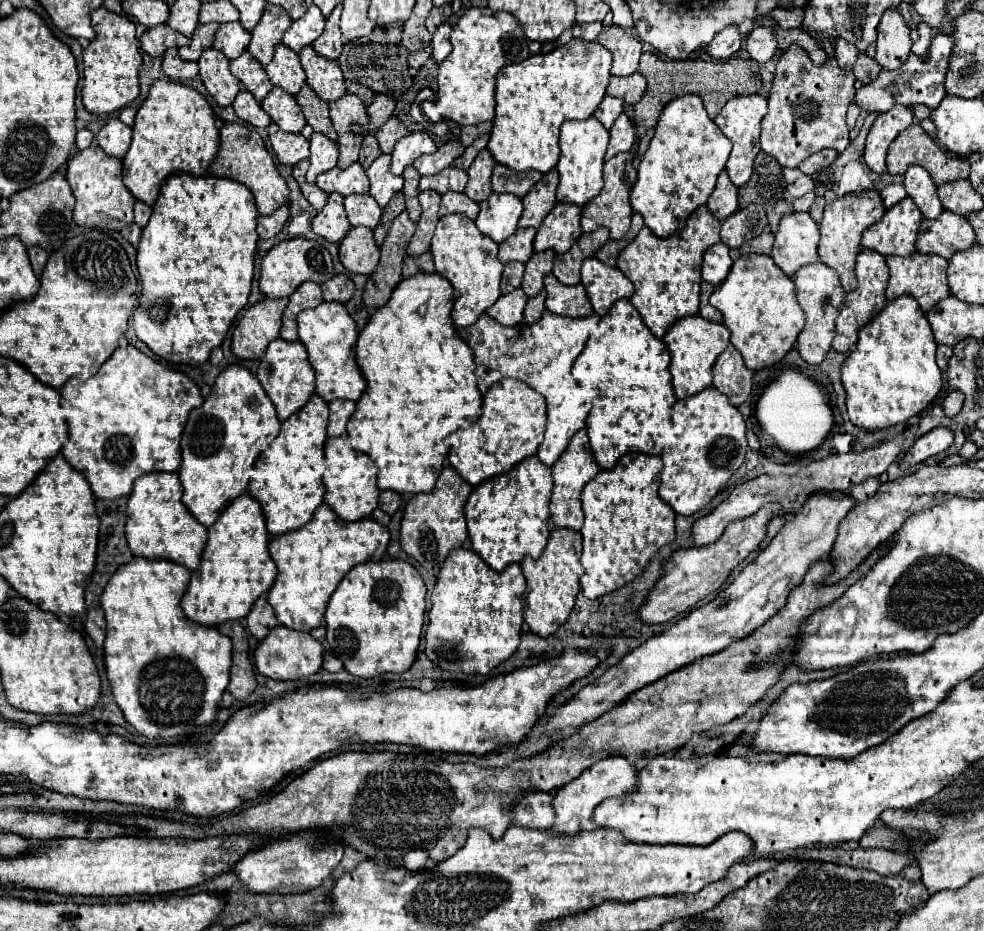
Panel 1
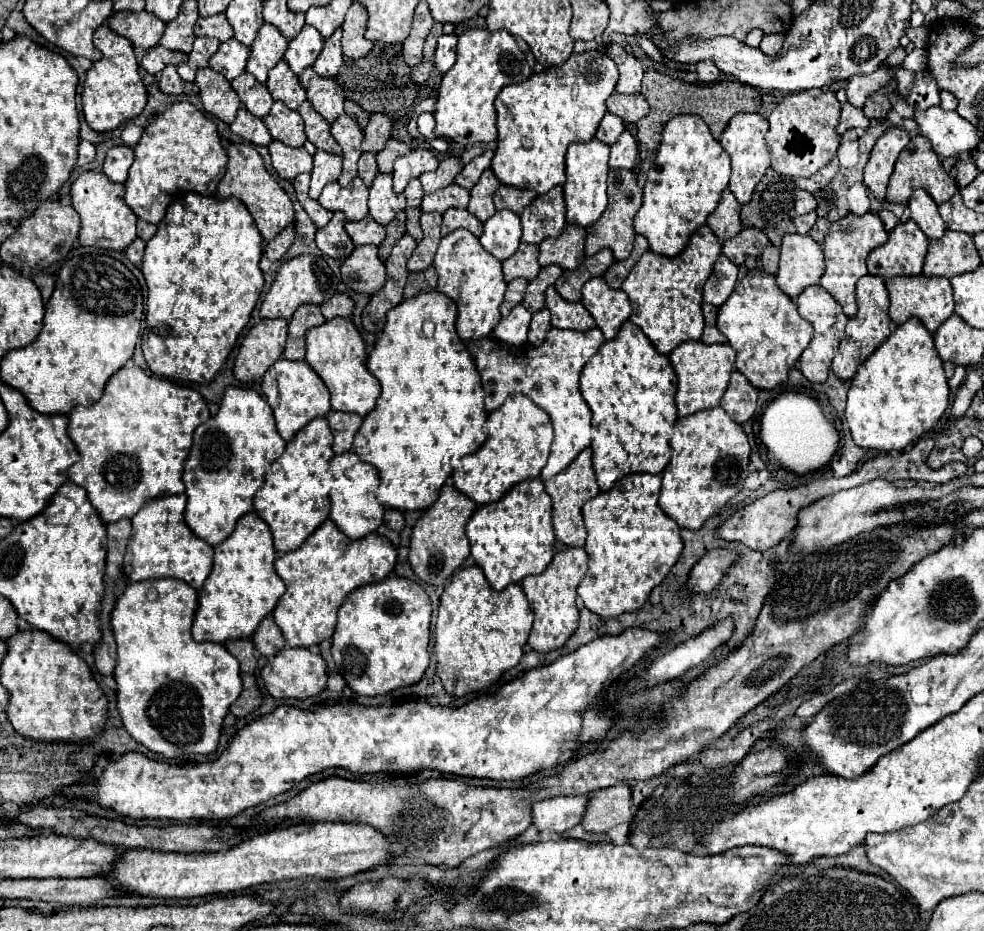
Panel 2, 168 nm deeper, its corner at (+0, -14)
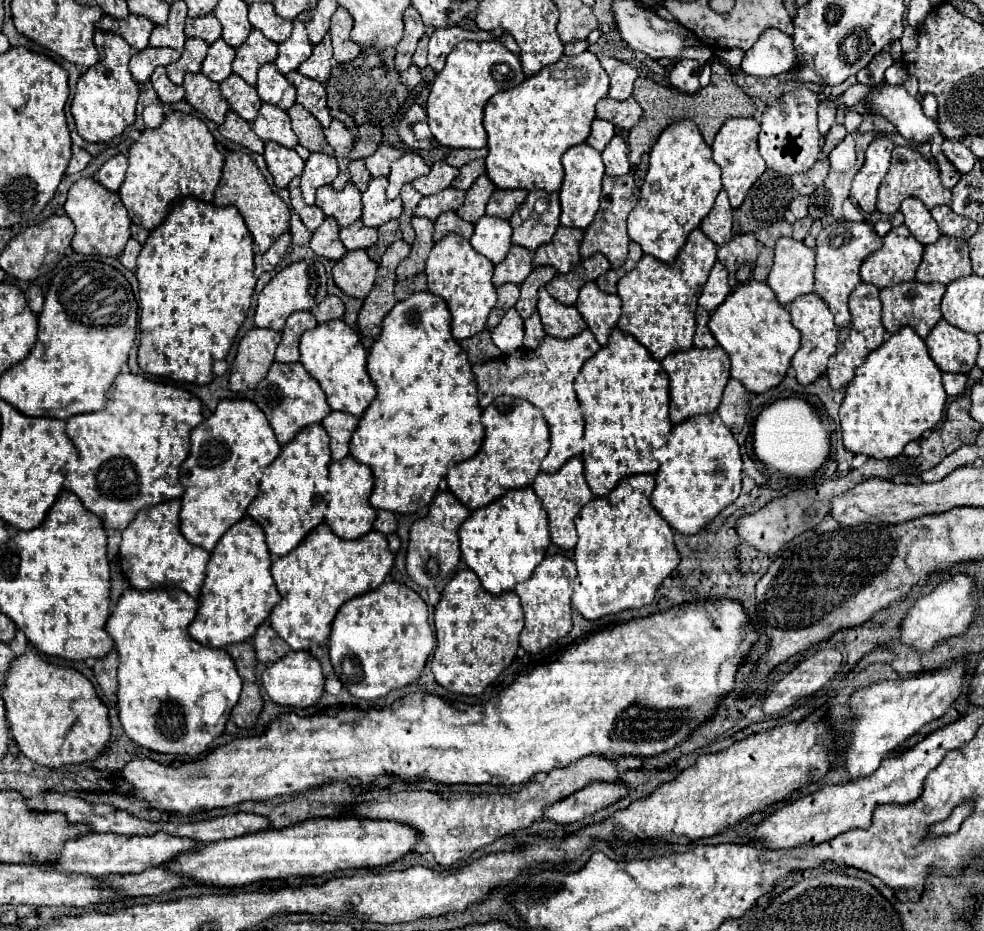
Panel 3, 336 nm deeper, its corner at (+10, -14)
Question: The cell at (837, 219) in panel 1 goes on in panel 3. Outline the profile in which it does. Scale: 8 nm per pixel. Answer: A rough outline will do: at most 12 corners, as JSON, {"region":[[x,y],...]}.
{"region":[[838,220],[816,238],[816,294],[838,326],[882,238]]}

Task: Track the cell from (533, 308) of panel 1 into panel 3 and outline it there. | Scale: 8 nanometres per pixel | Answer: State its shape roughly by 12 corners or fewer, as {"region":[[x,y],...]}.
{"region":[[534,314],[524,322],[524,346],[536,350],[544,340],[540,316]]}

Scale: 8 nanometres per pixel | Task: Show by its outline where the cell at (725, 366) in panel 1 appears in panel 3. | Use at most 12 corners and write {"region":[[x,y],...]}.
{"region":[[728,380],[718,416],[734,434],[746,422],[750,396],[738,380]]}

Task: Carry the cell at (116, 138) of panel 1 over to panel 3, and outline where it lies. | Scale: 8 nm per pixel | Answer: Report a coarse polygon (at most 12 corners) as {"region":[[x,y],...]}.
{"region":[[124,154],[110,158],[98,172],[98,182],[118,192],[128,160]]}

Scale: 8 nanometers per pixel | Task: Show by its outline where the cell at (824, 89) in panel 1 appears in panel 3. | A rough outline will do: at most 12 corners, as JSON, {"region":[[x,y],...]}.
{"region":[[802,86],[764,110],[770,170],[806,172],[820,156],[818,94]]}

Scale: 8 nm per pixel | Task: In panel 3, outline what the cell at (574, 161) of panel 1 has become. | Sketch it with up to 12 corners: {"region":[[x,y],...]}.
{"region":[[564,152],[562,226],[586,230],[598,212],[602,156]]}

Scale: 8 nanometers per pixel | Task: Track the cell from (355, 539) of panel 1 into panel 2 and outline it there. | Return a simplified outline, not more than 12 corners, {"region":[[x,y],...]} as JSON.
{"region":[[326,520],[278,556],[286,646],[330,640],[354,588],[384,580],[388,538],[350,540]]}

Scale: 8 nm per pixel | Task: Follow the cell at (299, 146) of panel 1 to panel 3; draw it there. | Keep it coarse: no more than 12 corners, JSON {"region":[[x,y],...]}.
{"region":[[266,142],[264,158],[278,188],[300,176],[294,150]]}

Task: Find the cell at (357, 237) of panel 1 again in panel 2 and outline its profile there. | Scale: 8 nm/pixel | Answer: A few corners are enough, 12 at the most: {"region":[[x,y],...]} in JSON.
{"region":[[356,246],[340,274],[350,290],[378,292],[386,268],[376,246]]}

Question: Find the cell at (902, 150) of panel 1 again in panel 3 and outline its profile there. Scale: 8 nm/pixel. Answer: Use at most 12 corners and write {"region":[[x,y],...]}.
{"region":[[896,146],[876,209],[892,216],[908,196],[928,210],[950,190],[918,150]]}

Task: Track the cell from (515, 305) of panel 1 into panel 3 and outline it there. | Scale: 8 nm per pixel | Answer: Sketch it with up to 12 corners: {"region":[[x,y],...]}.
{"region":[[514,308],[492,330],[492,342],[504,354],[524,346],[524,320]]}

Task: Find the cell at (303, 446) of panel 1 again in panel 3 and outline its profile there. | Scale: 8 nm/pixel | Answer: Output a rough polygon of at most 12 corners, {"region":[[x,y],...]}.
{"region":[[306,426],[264,470],[248,514],[270,554],[326,524],[330,436]]}

